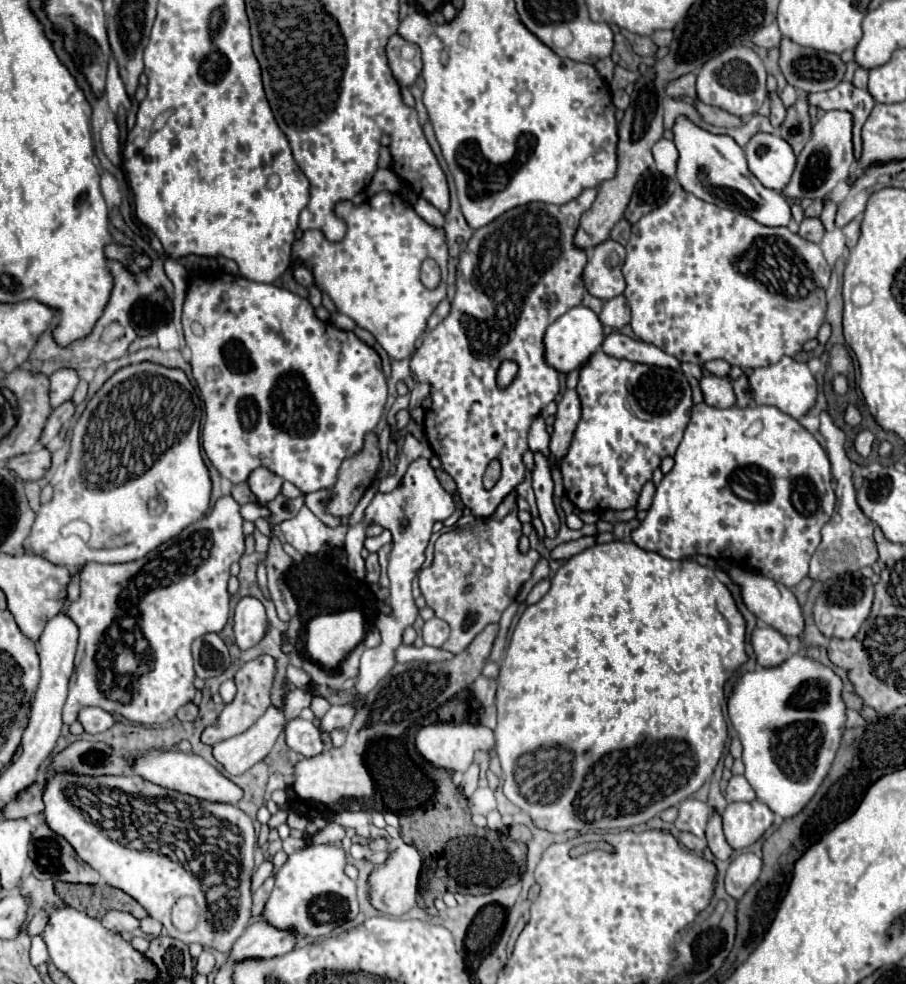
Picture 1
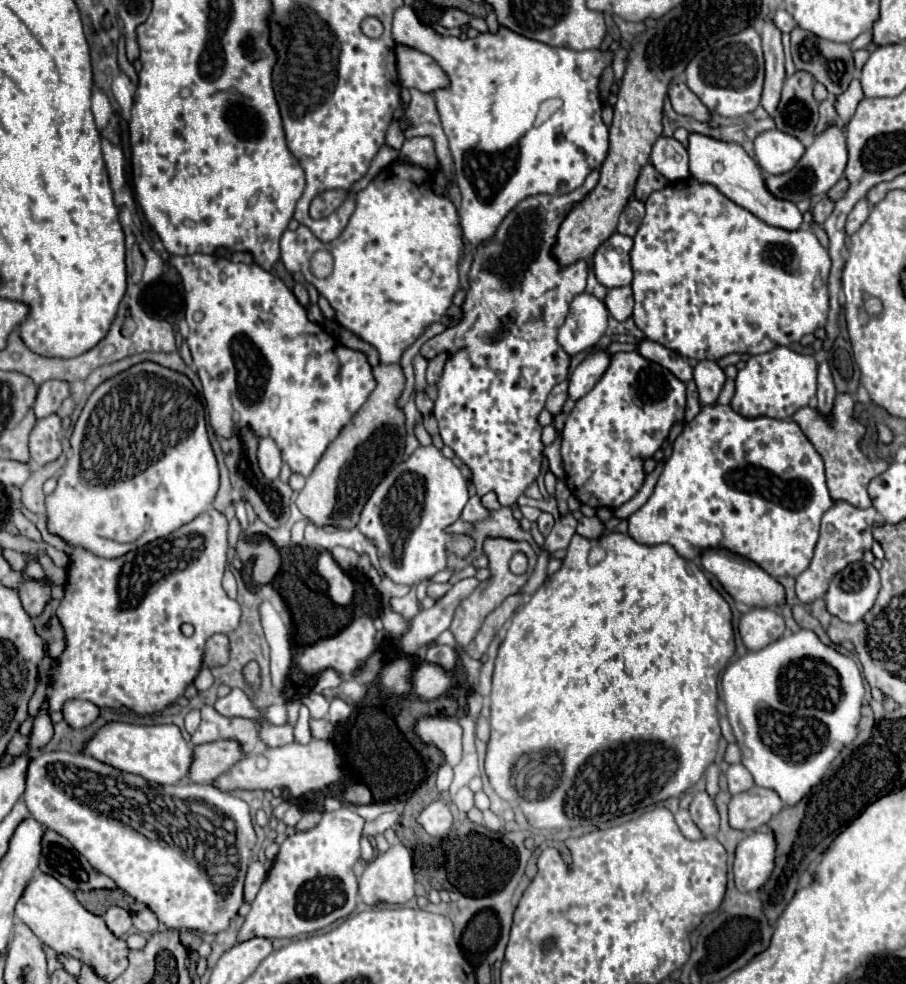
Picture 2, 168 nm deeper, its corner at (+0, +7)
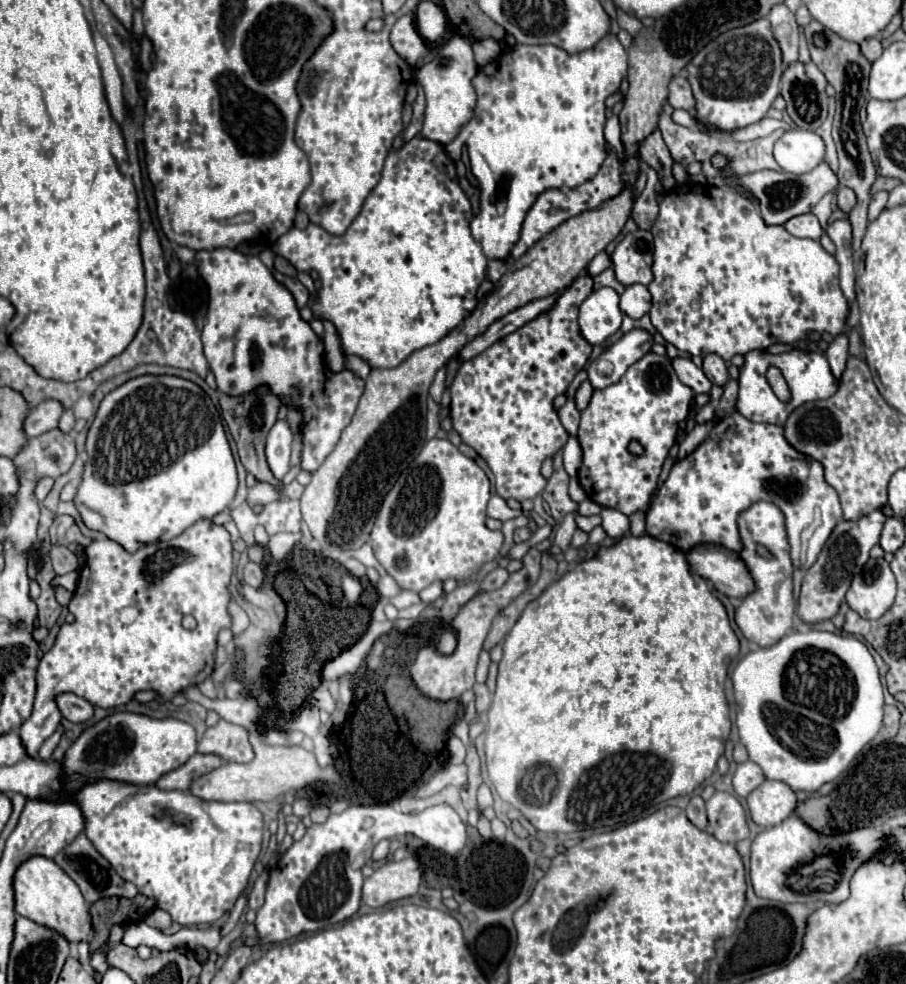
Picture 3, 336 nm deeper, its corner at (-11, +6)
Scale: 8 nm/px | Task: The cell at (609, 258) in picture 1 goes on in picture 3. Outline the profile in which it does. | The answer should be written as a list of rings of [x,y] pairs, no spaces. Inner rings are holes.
[[[632,231],[628,233],[612,253],[612,269],[616,279],[622,285],[650,283],[650,265],[652,265],[652,235],[650,231]]]

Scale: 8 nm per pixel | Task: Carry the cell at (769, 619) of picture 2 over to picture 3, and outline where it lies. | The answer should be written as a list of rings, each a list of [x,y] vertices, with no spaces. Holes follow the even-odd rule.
[[[758,501],[746,513],[740,515],[738,519],[740,527],[740,537],[744,549],[740,551],[740,557],[748,565],[754,581],[756,581],[756,591],[750,593],[748,597],[742,599],[742,605],[736,609],[736,625],[740,627],[742,635],[760,645],[760,647],[770,647],[778,643],[792,627],[794,623],[794,607],[796,601],[792,597],[792,561],[790,561],[790,545],[786,541],[786,531],[784,531],[784,521],[782,513],[774,503]],[[758,547],[764,547],[768,551],[766,557],[758,553]]]

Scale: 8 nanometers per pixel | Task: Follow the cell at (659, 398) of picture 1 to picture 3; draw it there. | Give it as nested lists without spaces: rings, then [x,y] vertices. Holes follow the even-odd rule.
[[[646,353],[640,361],[630,365],[618,383],[604,389],[596,389],[590,399],[590,405],[582,411],[580,429],[578,429],[578,443],[582,447],[582,465],[578,469],[578,481],[588,499],[592,499],[602,507],[618,509],[624,515],[632,515],[638,509],[646,511],[650,507],[648,499],[656,489],[664,459],[668,457],[668,451],[674,445],[678,425],[688,417],[692,397],[694,391],[678,379],[670,359],[666,355],[656,355],[656,353]],[[630,441],[638,441],[644,447],[642,457],[632,457],[628,453]]]

